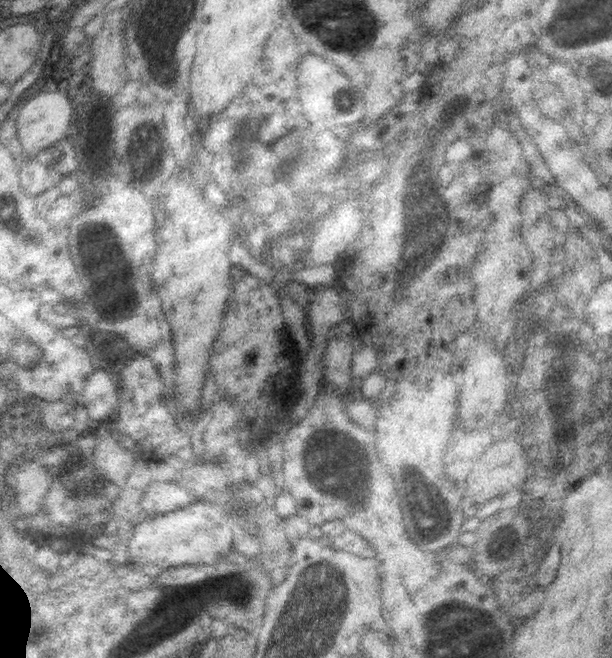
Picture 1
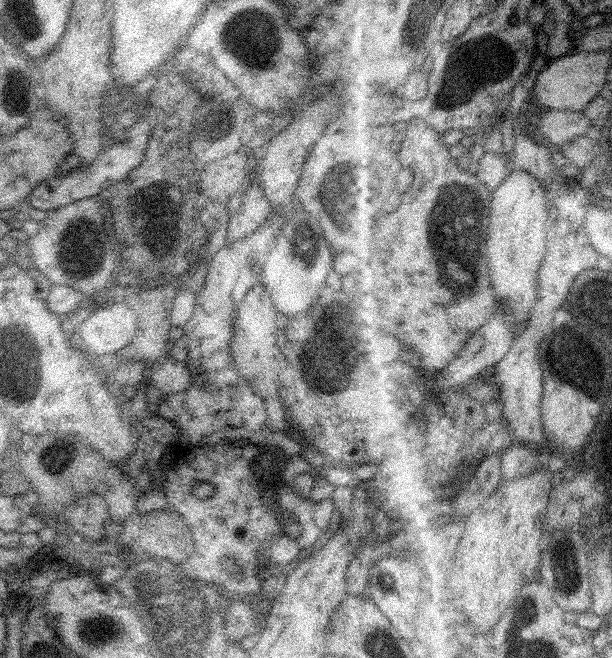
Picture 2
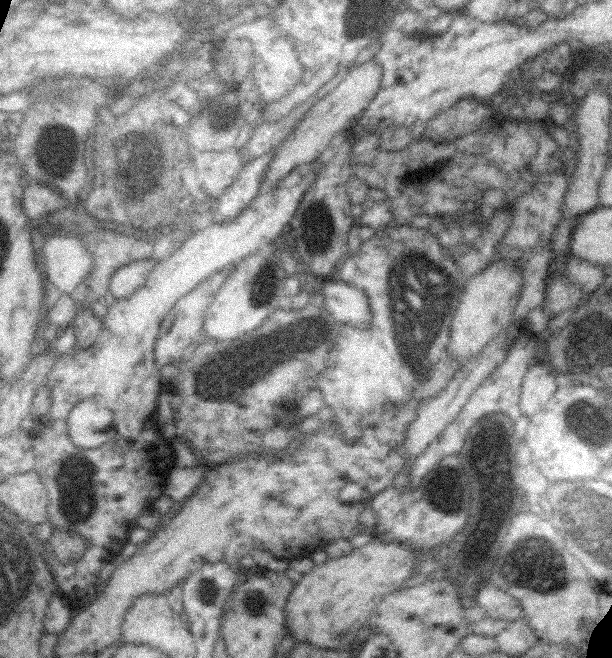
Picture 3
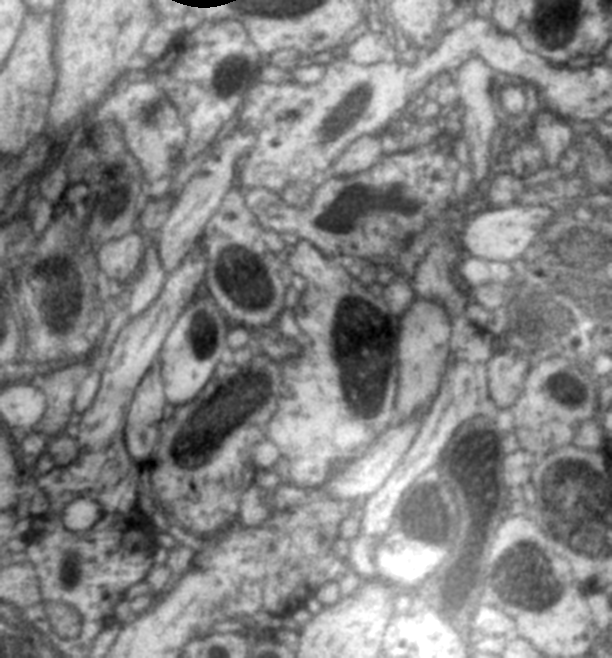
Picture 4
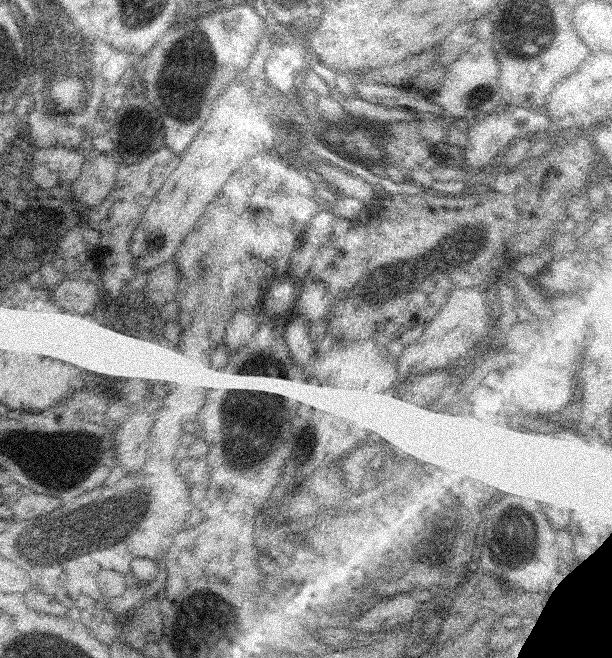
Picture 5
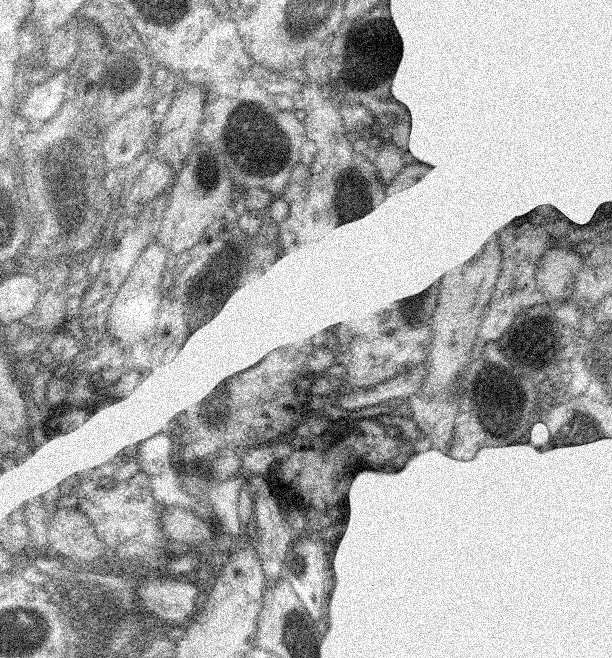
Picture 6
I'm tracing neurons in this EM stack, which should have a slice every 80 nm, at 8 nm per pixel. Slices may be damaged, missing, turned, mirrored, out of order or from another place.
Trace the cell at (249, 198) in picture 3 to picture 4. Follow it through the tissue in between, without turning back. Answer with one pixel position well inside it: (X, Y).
(148, 284)

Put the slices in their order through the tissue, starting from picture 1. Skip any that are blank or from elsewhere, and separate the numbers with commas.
1, 5, 6, 2, 4, 3

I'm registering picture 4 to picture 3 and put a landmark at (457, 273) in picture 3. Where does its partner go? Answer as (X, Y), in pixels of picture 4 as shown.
(391, 303)

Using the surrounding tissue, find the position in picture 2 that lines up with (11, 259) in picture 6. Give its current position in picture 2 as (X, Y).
(102, 294)

